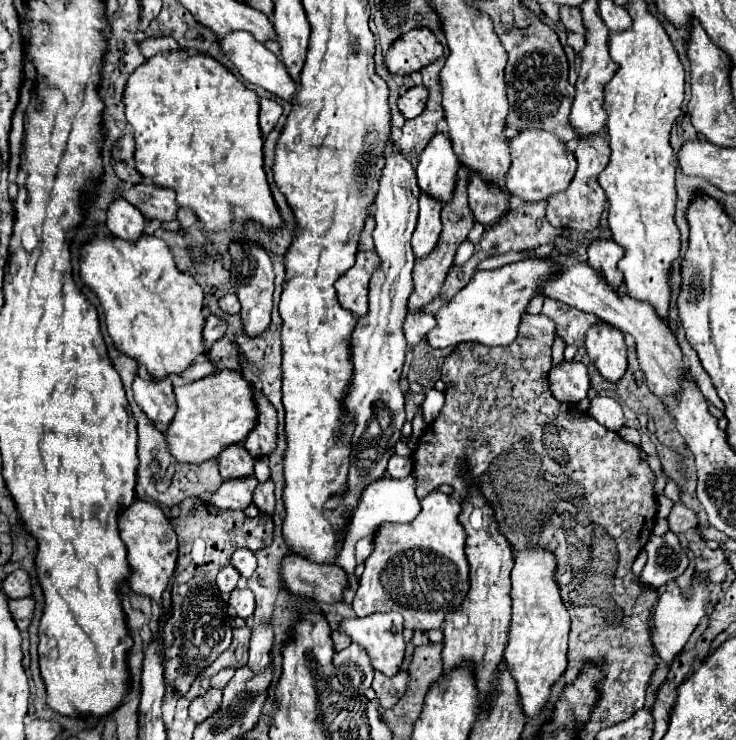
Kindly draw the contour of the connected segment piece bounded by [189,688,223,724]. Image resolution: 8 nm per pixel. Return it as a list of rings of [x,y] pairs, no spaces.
[[[211,688],[205,696],[195,698],[195,700],[191,702],[191,706],[189,706],[189,716],[191,716],[197,724],[201,724],[203,720],[211,718],[213,712],[217,712],[217,708],[219,708],[219,704],[221,704],[221,696],[223,696],[221,690]]]

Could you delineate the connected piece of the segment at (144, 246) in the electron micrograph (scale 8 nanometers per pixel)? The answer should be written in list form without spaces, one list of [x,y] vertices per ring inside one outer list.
[[[95,234],[91,240],[87,240],[81,246],[79,276],[83,284],[97,294],[101,308],[105,312],[109,336],[113,338],[115,346],[127,356],[133,356],[137,364],[143,364],[153,378],[181,374],[199,354],[207,350],[203,346],[203,336],[201,336],[205,322],[205,316],[201,314],[203,290],[193,276],[177,270],[173,256],[163,240],[143,234],[139,240],[129,242],[117,236]]]

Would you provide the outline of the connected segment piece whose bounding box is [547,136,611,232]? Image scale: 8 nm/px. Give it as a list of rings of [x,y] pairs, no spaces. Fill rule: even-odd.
[[[601,136],[601,140],[581,140],[579,142],[579,146],[575,150],[575,158],[577,158],[575,178],[571,180],[571,184],[565,192],[559,192],[557,196],[551,196],[547,200],[547,220],[553,228],[579,230],[579,232],[597,228],[603,206],[605,206],[605,194],[599,188],[597,176],[601,174],[601,168],[605,168],[605,164],[609,162],[610,154],[609,144],[605,142],[603,136]]]

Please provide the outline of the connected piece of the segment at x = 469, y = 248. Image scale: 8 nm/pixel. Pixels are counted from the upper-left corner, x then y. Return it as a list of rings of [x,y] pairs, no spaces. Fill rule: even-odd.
[[[466,238],[465,242],[462,242],[457,249],[454,264],[458,265],[461,262],[466,262],[470,259],[472,254],[474,253],[474,245],[469,242],[469,240]]]

